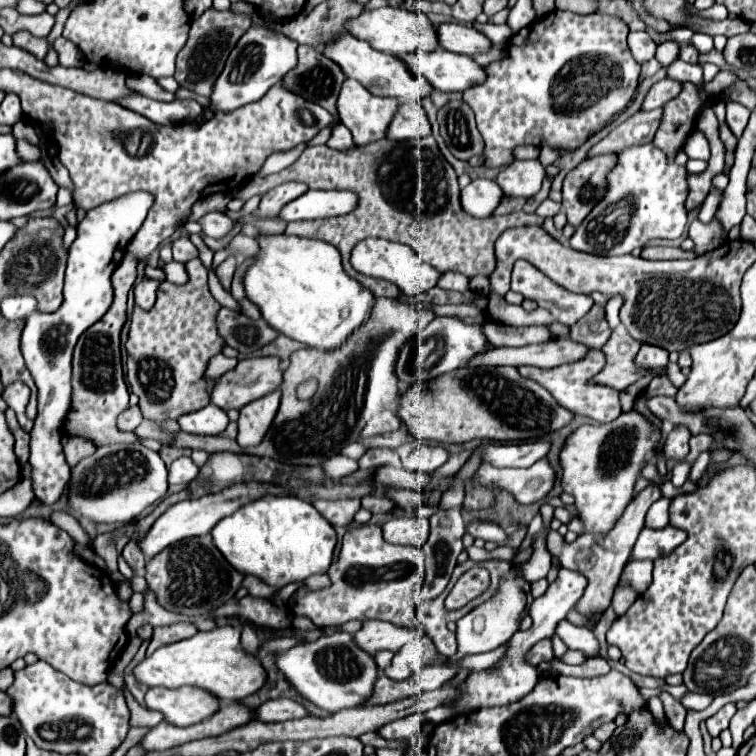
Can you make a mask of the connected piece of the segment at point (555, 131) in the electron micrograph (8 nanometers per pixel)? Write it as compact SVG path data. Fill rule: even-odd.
M553 10L513 34L507 42L505 58L485 66L485 82L463 92L463 100L475 112L477 128L485 140L485 166L507 166L513 162L511 150L519 144L551 144L571 152L589 138L591 130L601 128L615 112L619 112L619 108L631 100L641 74L641 66L633 62L629 54L627 34L629 28L619 16L581 16L561 10Z

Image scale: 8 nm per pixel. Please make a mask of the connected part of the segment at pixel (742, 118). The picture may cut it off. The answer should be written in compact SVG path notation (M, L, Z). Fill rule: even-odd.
M729 101L726 103L725 122L737 139L740 139L748 123L751 111L740 103Z

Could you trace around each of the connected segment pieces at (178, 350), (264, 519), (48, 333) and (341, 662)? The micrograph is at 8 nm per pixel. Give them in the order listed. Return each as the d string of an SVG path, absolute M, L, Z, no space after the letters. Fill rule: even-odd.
M199 258L185 264L189 282L183 286L161 282L157 288L155 306L145 312L133 308L127 348L127 382L133 394L139 396L143 418L165 422L183 414L195 412L210 403L203 378L207 360L221 352L225 342L217 334L215 316L221 308L207 286L207 268Z
M265 496L245 504L235 514L223 518L213 530L213 542L225 560L241 574L253 574L273 588L301 582L313 574L323 574L331 566L337 534L333 526L301 498Z
M147 192L123 194L111 202L105 202L87 212L83 222L77 226L77 238L69 248L69 264L65 274L65 302L53 314L37 312L37 302L33 296L7 296L1 304L1 310L7 318L23 318L25 328L21 336L21 352L37 384L37 418L31 430L31 456L29 464L33 466L33 488L35 496L43 504L55 504L63 494L65 484L69 482L69 466L61 448L61 422L69 412L71 402L71 356L79 336L93 326L109 310L113 302L111 274L125 256L127 242L141 228L153 196Z
M347 632L321 636L315 642L307 642L287 652L279 652L277 668L303 698L329 712L339 712L343 708L365 704L369 700L369 694L373 694L373 682L377 680L379 672L375 658L369 656L369 652L357 648L353 636Z

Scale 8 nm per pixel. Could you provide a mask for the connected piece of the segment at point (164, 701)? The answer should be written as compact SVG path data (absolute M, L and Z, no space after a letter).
M181 686L175 690L149 688L145 704L149 710L163 712L165 720L175 726L197 724L219 710L219 700L213 698L213 694L205 694L205 690L197 690L195 686Z

